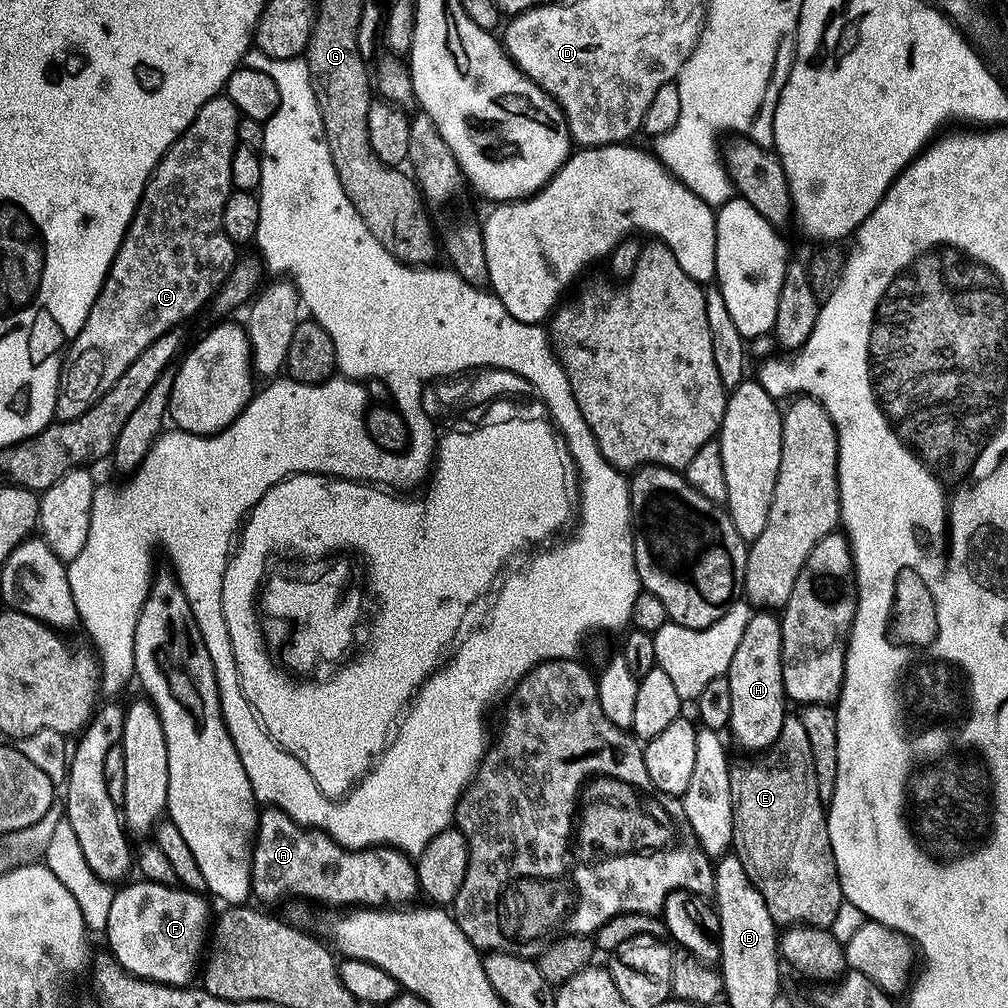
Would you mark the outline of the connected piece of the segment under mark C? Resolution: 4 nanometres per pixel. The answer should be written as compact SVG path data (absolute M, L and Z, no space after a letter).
M221 94L210 98L198 110L195 122L185 132L180 133L180 137L168 147L164 157L156 163L156 169L152 172L148 185L145 186L144 192L140 196L136 212L132 215L132 221L128 224L128 233L124 235L123 242L118 246L108 276L104 279L104 285L100 288L100 293L96 295L91 310L88 311L86 322L80 333L67 345L66 355L63 357L60 370L60 389L56 395L56 420L73 420L78 418L78 414L86 414L86 410L90 410L90 406L97 404L108 393L110 386L114 386L114 382L118 382L122 378L126 366L130 366L130 362L134 362L134 358L138 358L138 354L142 354L142 350L146 350L146 346L150 346L150 342L154 342L162 334L173 331L177 326L180 326L176 324L182 323L187 316L194 315L203 304L205 307L212 297L220 291L224 279L231 276L232 265L238 259L238 253L236 253L238 248L237 245L233 244L232 239L229 238L222 226L222 210L226 210L228 196L234 190L230 178L230 162L234 150L238 146L236 127L240 124L241 119L240 111L236 109L234 102L230 102L228 96Z

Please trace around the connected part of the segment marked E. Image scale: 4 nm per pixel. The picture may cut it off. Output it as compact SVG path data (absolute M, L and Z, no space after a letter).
M799 718L785 719L782 734L776 740L775 747L775 750L769 751L763 757L765 760L761 764L732 768L735 796L732 825L734 855L740 859L742 866L746 866L746 874L750 882L754 882L758 894L762 894L770 910L770 918L775 924L809 924L815 928L829 929L837 917L838 908L845 901L844 891L830 846L826 804L818 794L810 741L806 739L806 729Z

